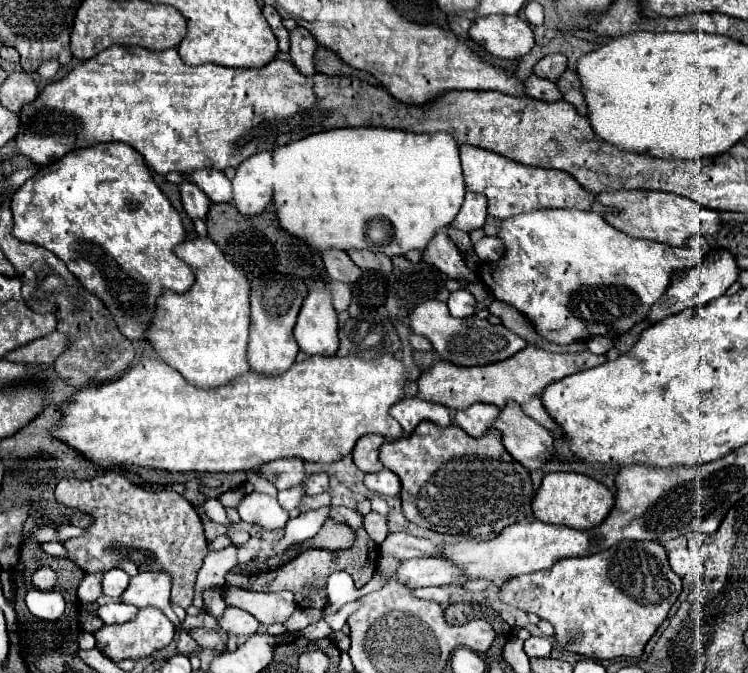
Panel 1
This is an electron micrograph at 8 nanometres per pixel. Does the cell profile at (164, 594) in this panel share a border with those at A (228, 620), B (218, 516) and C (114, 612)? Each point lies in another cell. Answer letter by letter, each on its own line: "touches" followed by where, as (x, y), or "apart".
A: apart
B: apart
C: touches (129, 603)

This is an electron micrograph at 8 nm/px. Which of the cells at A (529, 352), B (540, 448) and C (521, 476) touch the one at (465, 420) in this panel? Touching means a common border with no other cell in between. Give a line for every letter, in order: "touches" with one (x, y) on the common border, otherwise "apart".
A: touches (478, 402)
B: touches (495, 418)
C: touches (468, 433)

